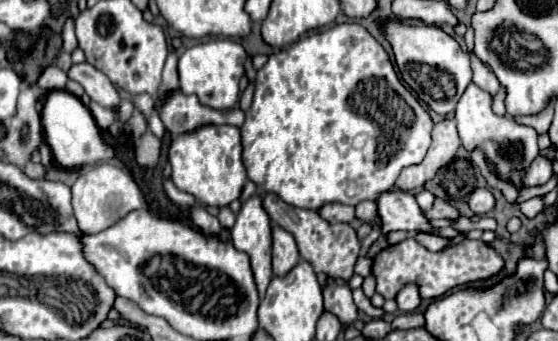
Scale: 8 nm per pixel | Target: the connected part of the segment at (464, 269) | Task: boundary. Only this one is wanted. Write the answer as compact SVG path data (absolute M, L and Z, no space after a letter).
M463 235L455 237L455 245L443 251L429 251L423 245L419 245L415 239L405 239L397 245L391 245L383 251L379 251L373 257L373 275L377 279L377 293L381 293L385 299L395 299L397 291L407 283L417 283L423 299L439 299L443 293L447 293L453 287L487 281L491 277L497 277L503 271L503 257L495 253L495 249L483 241L469 241Z

